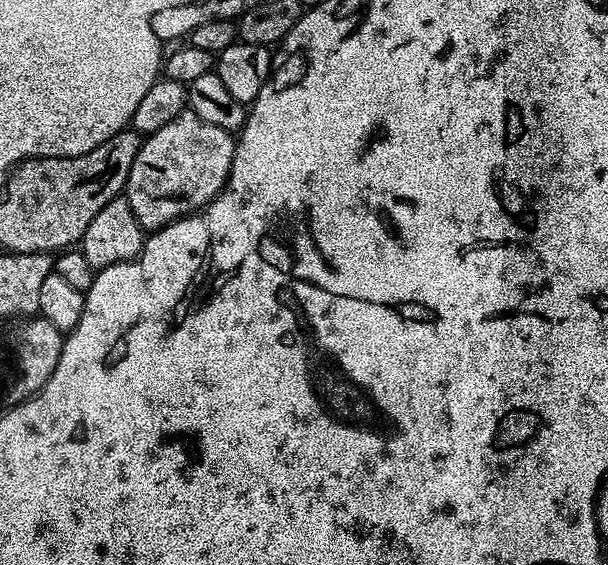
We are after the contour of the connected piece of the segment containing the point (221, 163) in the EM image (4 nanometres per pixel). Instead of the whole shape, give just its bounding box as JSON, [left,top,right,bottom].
[126,123,236,230]

